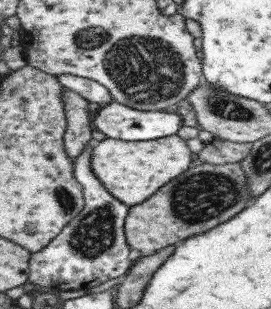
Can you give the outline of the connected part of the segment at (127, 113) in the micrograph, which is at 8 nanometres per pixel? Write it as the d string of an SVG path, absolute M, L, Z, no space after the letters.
M112 102L95 108L93 127L107 138L145 142L173 135L181 127L181 119L175 113L141 111Z

